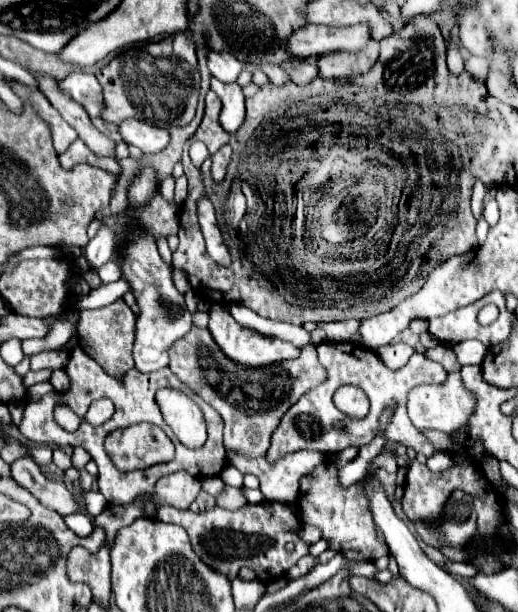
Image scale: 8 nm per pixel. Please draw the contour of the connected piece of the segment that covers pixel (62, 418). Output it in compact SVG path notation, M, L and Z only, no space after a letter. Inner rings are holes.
M57 404L57 406L55 406L55 422L57 422L61 428L75 430L77 424L79 424L79 418L71 412L71 408L67 408L67 404Z

